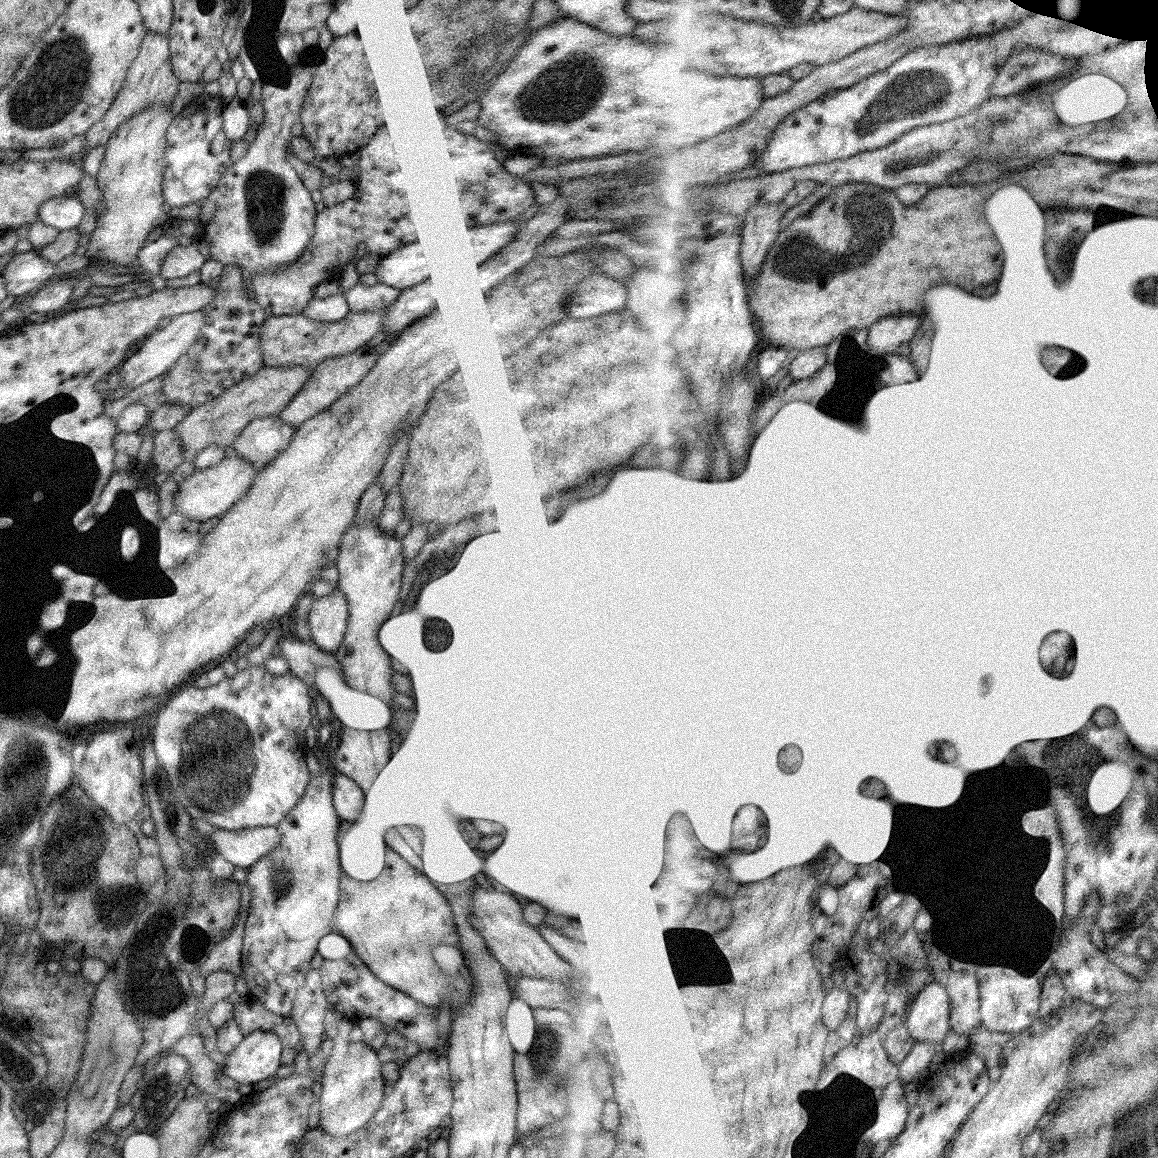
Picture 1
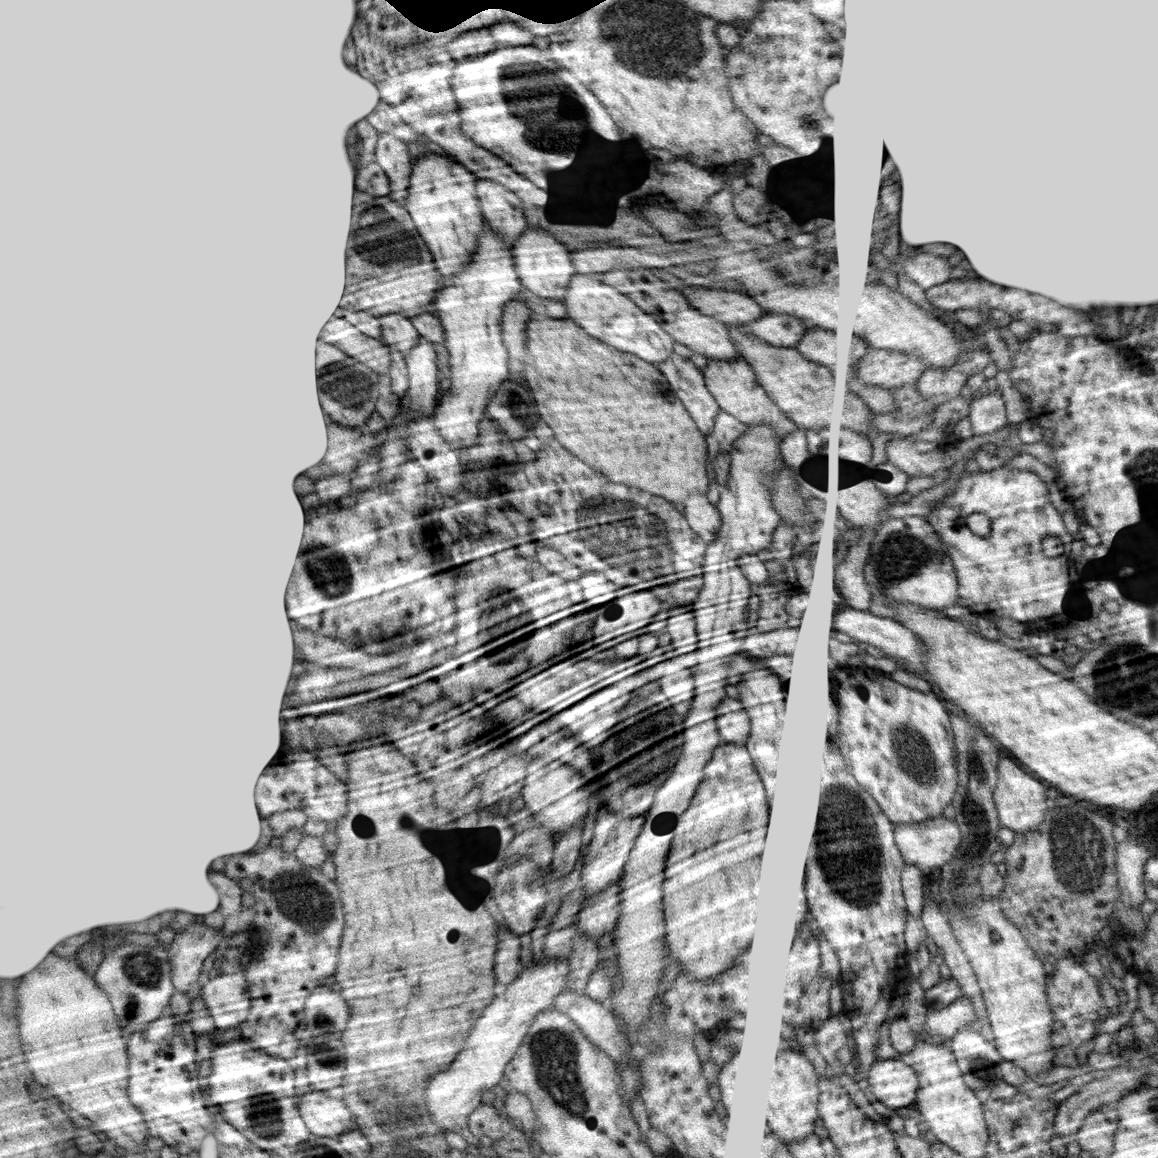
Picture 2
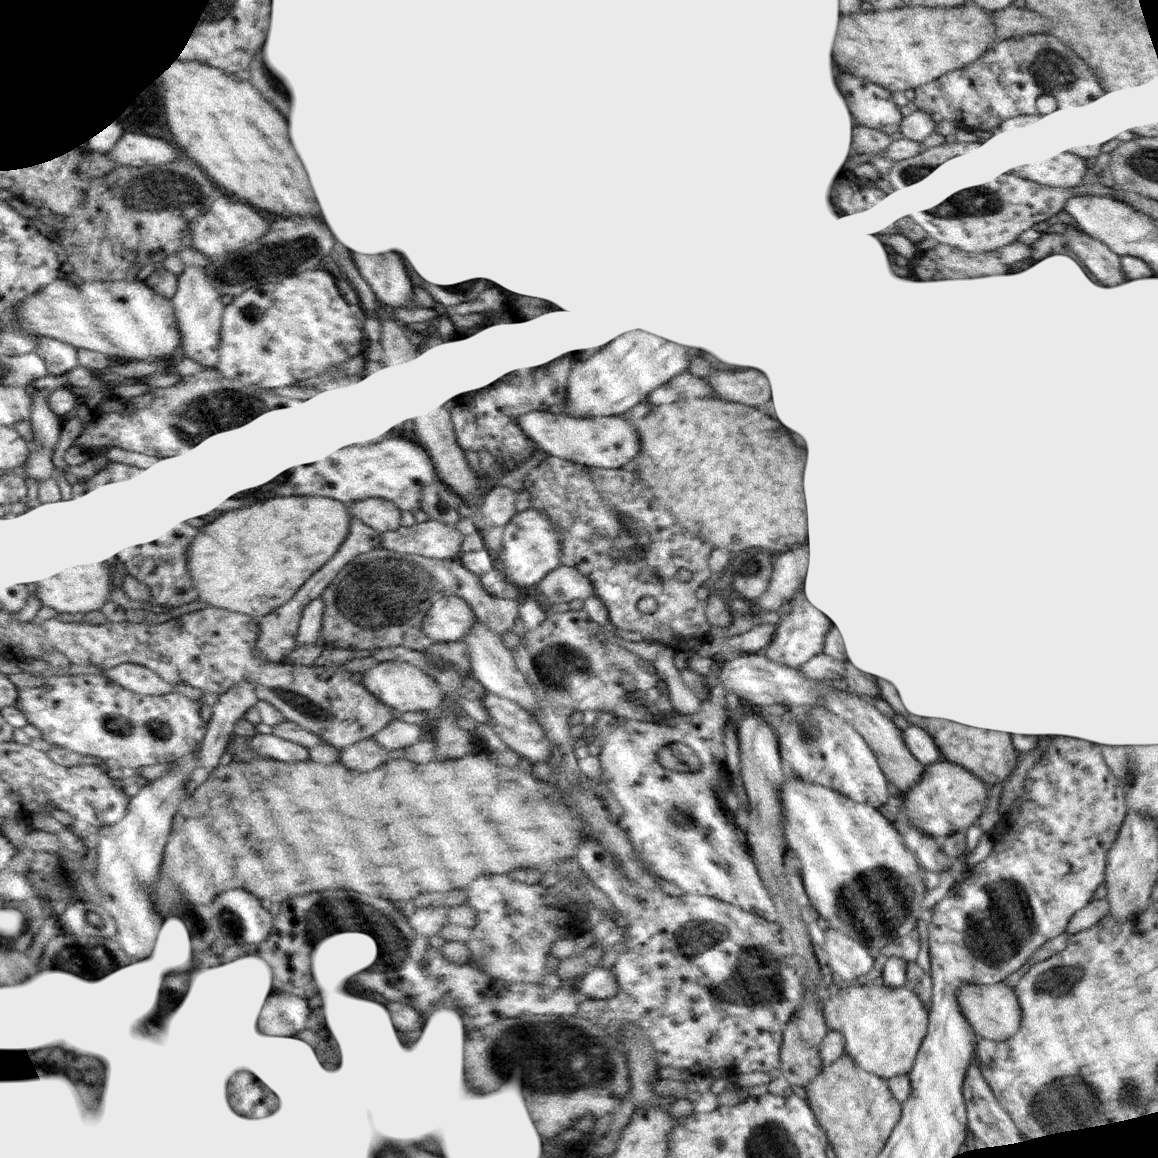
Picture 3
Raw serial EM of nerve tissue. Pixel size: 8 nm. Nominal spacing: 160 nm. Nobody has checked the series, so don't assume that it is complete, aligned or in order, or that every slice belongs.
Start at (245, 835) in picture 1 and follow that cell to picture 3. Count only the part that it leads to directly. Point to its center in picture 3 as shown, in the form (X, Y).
(198, 308)

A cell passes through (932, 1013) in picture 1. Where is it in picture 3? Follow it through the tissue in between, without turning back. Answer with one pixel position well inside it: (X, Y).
(275, 1014)

